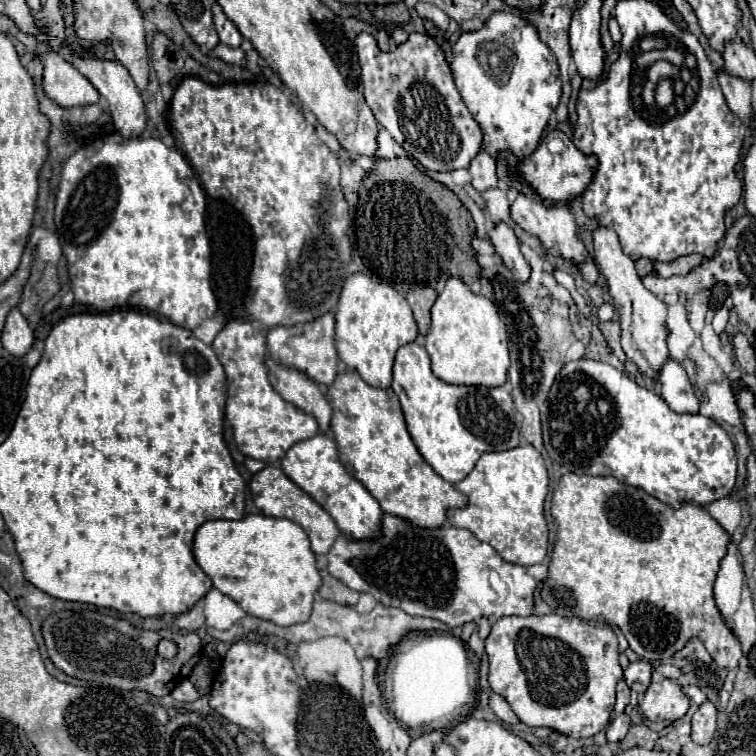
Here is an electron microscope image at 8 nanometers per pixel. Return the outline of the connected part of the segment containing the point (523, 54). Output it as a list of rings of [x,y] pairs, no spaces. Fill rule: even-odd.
[[[494,12],[480,30],[462,32],[456,44],[452,46],[452,54],[454,54],[450,62],[452,76],[456,80],[456,86],[460,90],[466,108],[470,110],[472,118],[478,122],[484,134],[482,150],[492,156],[506,150],[510,150],[516,158],[530,156],[540,142],[548,116],[558,106],[560,92],[562,92],[558,62],[552,50],[538,38],[536,28],[516,14]],[[484,40],[498,40],[504,46],[512,48],[512,52],[516,54],[516,64],[506,84],[496,84],[480,68],[476,60],[476,52]]]

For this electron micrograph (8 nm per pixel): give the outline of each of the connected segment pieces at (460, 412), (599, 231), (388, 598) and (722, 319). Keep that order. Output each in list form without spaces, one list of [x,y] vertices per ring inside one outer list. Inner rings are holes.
[[[414,340],[398,348],[396,360],[394,360],[394,372],[392,372],[392,390],[398,394],[404,418],[408,424],[408,432],[412,440],[416,442],[420,454],[424,460],[448,482],[460,482],[466,478],[484,452],[492,450],[508,450],[516,448],[520,444],[518,440],[518,422],[516,422],[516,410],[512,404],[512,396],[504,386],[498,388],[486,388],[486,386],[452,386],[436,378],[430,370],[430,356],[426,348]]]
[[[598,226],[594,230],[594,254],[602,268],[604,278],[608,282],[608,292],[610,292],[612,302],[618,312],[618,324],[622,330],[622,348],[626,352],[626,356],[638,366],[638,370],[644,376],[656,380],[660,374],[660,366],[664,366],[664,362],[670,360],[670,352],[668,352],[668,344],[666,344],[668,308],[662,300],[658,300],[652,292],[648,292],[644,288],[642,280],[636,274],[634,260],[622,252],[620,240],[614,230],[602,228],[602,226]]]
[[[382,514],[380,522],[382,534],[378,538],[366,538],[366,540],[350,540],[346,534],[340,534],[332,550],[326,554],[328,556],[328,572],[342,580],[348,588],[356,592],[368,592],[372,594],[380,604],[384,606],[394,606],[404,610],[410,616],[426,616],[426,618],[436,618],[444,622],[448,628],[462,626],[466,622],[478,622],[484,616],[486,608],[486,618],[488,616],[528,616],[532,614],[532,604],[534,604],[534,590],[536,590],[536,580],[526,574],[526,568],[520,564],[512,564],[500,558],[500,554],[488,544],[478,540],[470,530],[466,528],[456,528],[450,524],[444,524],[440,528],[418,528],[406,518],[392,516],[392,514]],[[494,568],[500,578],[508,584],[508,596],[502,602],[496,602],[496,592],[492,590],[488,582],[488,572]]]
[[[722,306],[716,314],[714,314],[714,320],[712,320],[712,326],[714,326],[714,330],[720,334],[724,328],[726,328],[726,324],[728,324],[728,314],[730,314],[730,310],[726,308],[726,306]]]

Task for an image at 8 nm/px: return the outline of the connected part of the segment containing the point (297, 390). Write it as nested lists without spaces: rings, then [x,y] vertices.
[[[268,358],[268,368],[270,368],[270,382],[274,386],[274,390],[290,404],[294,404],[298,410],[304,410],[306,414],[314,416],[320,430],[328,432],[330,430],[330,416],[332,416],[332,408],[326,402],[324,394],[320,392],[318,384],[314,380],[310,380],[308,376],[304,376],[298,370],[292,368],[284,368],[282,364],[274,362],[272,358]]]

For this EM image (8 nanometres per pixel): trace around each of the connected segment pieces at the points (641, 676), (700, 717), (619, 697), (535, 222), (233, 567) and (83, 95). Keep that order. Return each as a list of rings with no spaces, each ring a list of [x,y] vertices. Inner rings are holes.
[[[638,660],[632,662],[626,670],[624,670],[624,680],[628,682],[628,686],[632,690],[640,690],[642,694],[644,690],[650,686],[650,676],[652,676],[652,664],[648,660]]]
[[[710,700],[696,710],[692,718],[692,740],[696,744],[708,744],[712,740],[716,732],[716,714],[718,710]]]
[[[620,680],[616,686],[616,702],[614,705],[614,711],[616,713],[623,713],[629,701],[630,688],[626,686],[626,682],[624,682],[624,680]]]
[[[518,194],[516,200],[512,202],[510,206],[510,214],[512,214],[512,220],[526,232],[538,236],[546,248],[552,248],[554,244],[558,244],[558,250],[560,250],[560,256],[566,258],[566,260],[572,260],[580,266],[580,272],[584,276],[584,280],[588,280],[590,284],[596,284],[598,282],[598,268],[596,264],[588,258],[588,252],[582,244],[582,240],[578,238],[578,232],[576,232],[576,222],[574,222],[574,214],[562,206],[562,204],[556,204],[554,208],[548,208],[546,204],[526,196],[526,194]]]
[[[248,514],[240,520],[208,520],[194,534],[192,554],[204,574],[210,576],[212,586],[230,596],[246,614],[270,620],[278,626],[292,626],[310,618],[314,594],[322,578],[316,568],[316,556],[310,550],[310,540],[296,522],[288,518],[268,518],[264,514]]]
[[[44,54],[44,94],[64,108],[88,106],[100,100],[98,90],[60,54]]]

